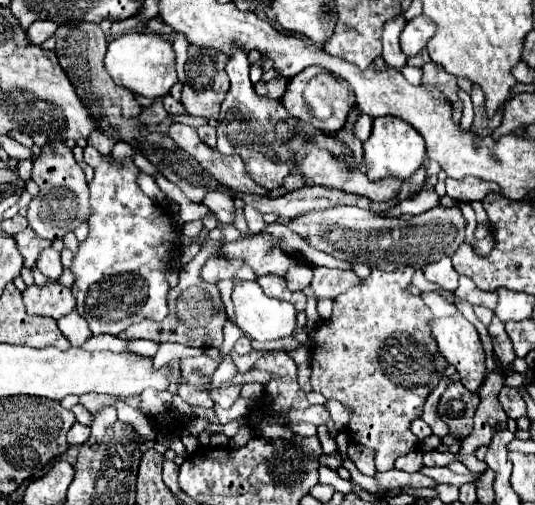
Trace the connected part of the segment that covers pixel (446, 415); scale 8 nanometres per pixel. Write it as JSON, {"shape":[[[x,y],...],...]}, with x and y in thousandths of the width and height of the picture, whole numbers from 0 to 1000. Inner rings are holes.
{"shape":[[[849,754],[834,766],[819,798],[819,822],[841,846],[837,861],[845,861],[856,877],[882,857],[882,826],[893,798],[893,778],[871,774],[871,766],[864,766],[860,754]]]}

